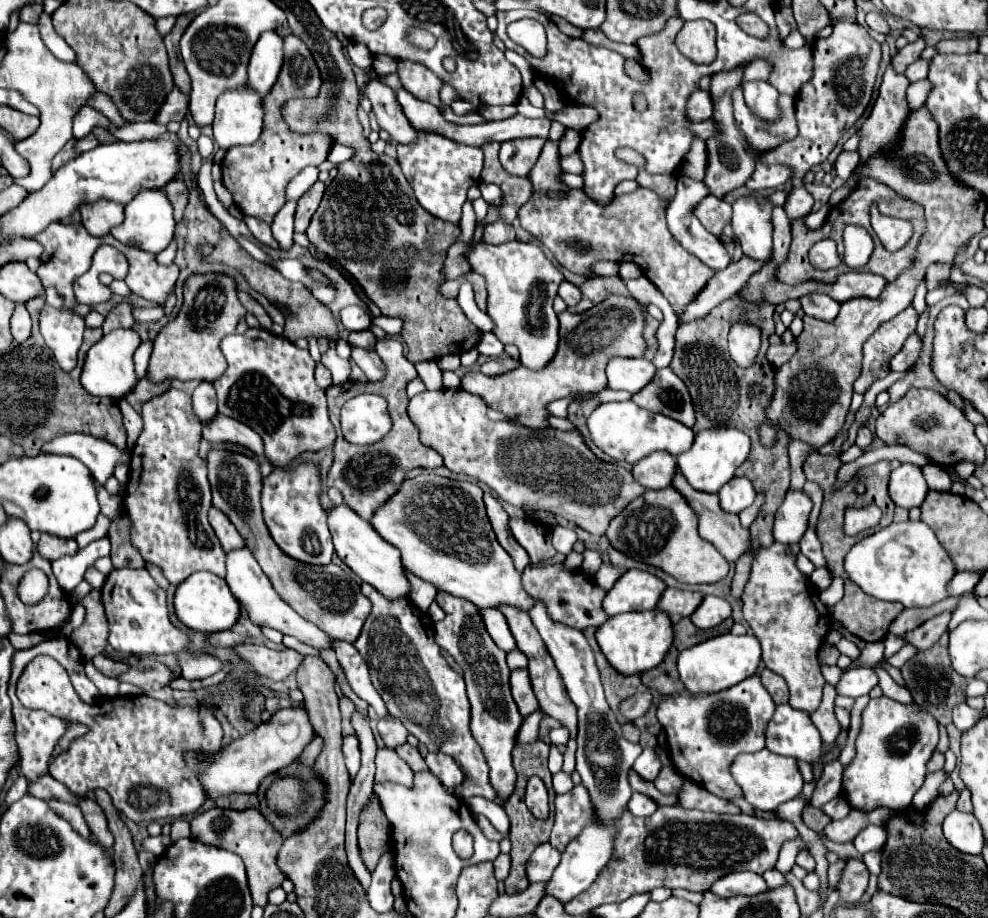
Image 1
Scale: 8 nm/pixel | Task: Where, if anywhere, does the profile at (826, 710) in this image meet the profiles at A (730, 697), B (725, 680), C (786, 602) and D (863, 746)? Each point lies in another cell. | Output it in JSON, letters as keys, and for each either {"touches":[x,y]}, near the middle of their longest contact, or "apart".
{"A":"apart","B":"apart","C":{"touches":[821,699]},"D":"apart"}

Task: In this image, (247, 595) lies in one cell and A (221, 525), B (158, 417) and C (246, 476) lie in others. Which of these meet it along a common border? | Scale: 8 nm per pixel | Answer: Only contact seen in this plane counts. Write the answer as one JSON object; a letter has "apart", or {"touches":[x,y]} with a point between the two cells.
{"A":{"touches":[235,548]},"B":{"touches":[225,566]},"C":{"touches":[279,594]}}

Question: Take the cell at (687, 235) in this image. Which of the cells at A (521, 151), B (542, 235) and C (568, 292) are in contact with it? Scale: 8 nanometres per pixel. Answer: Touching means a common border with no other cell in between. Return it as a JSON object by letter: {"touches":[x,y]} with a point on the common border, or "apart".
{"A":"apart","B":{"touches":[683,245]},"C":"apart"}

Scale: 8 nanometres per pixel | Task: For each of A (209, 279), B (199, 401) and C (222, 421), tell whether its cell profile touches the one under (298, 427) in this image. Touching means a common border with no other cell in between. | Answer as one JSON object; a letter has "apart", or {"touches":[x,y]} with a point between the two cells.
{"A":{"touches":[224,354]},"B":{"touches":[216,395]},"C":{"touches":[247,426]}}

